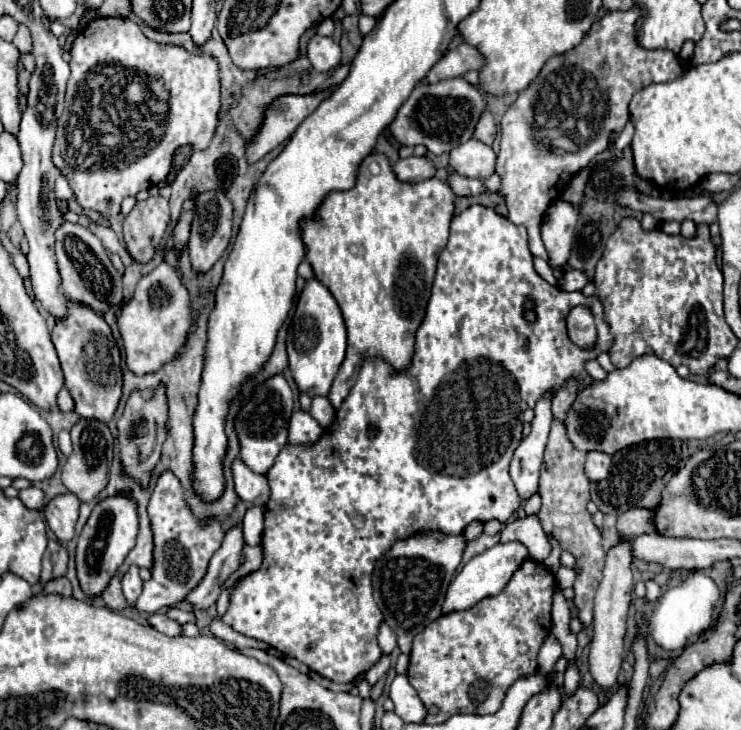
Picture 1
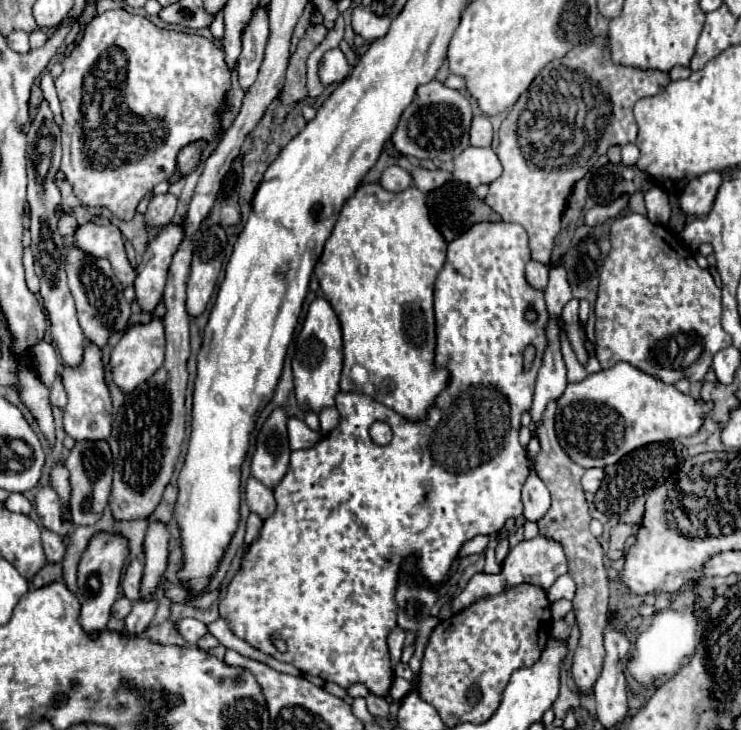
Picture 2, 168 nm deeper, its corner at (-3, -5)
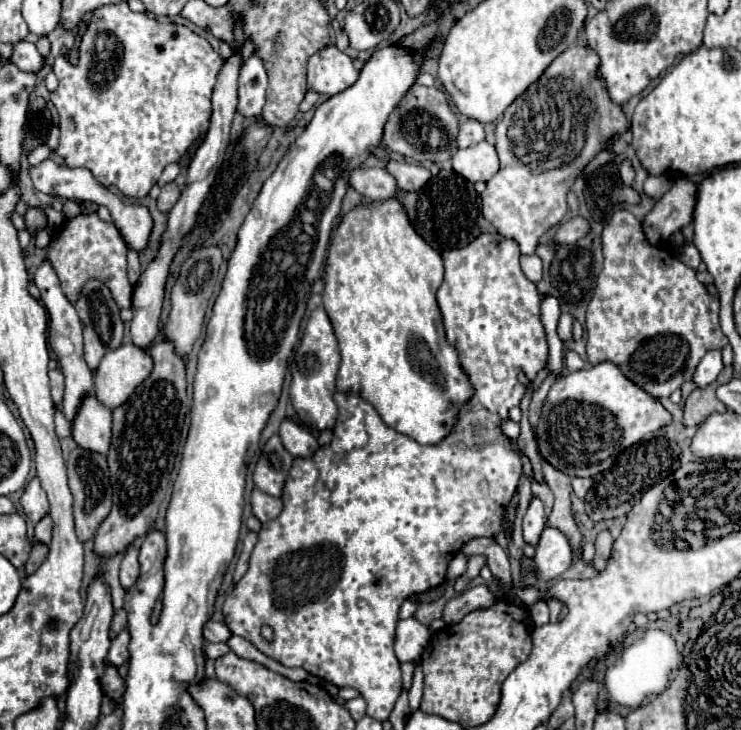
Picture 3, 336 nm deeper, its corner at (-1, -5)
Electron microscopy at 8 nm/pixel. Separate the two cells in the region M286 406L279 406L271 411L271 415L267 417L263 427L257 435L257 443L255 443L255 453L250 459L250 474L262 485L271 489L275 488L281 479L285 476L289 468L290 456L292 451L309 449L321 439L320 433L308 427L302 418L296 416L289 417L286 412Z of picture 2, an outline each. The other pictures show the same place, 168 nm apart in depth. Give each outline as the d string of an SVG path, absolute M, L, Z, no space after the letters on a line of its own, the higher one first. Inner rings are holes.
M286 406L271 411L257 435L255 453L250 459L250 474L262 485L275 488L289 468L292 449L288 438Z
M292 416L287 423L289 446L292 451L309 449L321 439L320 433L308 427L302 418Z

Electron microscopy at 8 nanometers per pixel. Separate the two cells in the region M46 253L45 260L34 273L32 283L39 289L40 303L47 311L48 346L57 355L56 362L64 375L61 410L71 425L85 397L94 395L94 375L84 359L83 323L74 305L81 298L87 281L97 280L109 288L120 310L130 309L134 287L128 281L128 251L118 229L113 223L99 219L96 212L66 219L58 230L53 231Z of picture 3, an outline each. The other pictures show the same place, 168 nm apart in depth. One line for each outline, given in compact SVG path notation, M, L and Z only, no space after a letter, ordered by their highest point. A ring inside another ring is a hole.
M96 212L66 219L58 230L53 231L46 253L45 260L52 265L56 277L60 280L64 296L72 305L81 298L83 286L87 281L97 280L109 288L120 310L131 308L134 287L129 283L127 276L128 251L113 223L102 221Z
M43 260L34 274L32 283L36 285L36 289L39 289L40 303L43 304L48 316L48 346L57 355L56 362L64 375L64 397L61 410L68 424L71 425L85 397L94 395L94 375L84 359L83 323L79 320L79 314L76 313L75 306L64 296L60 280L56 277L52 265Z

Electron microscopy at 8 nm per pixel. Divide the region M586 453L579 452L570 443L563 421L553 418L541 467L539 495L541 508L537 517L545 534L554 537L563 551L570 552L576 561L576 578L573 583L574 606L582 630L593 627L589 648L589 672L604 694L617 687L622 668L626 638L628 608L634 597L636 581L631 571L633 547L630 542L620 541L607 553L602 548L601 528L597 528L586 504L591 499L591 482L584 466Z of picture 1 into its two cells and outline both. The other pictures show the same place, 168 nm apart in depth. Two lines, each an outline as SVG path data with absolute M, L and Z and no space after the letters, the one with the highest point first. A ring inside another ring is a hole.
M553 418L543 454L539 481L541 508L537 517L545 534L554 537L560 548L570 552L576 561L573 601L578 610L578 620L582 624L582 630L587 630L593 625L593 601L602 581L606 556L602 548L601 528L595 526L586 507L591 499L591 482L584 472L585 461L586 453L579 452L570 443L563 421Z
M620 541L606 553L602 581L594 596L593 635L590 641L588 664L592 679L600 686L604 694L612 692L617 687L616 680L622 668L628 608L634 597L633 590L636 583L630 568L632 557L633 547L627 541Z

